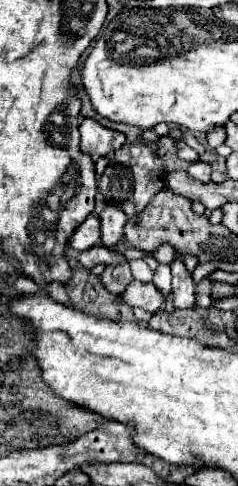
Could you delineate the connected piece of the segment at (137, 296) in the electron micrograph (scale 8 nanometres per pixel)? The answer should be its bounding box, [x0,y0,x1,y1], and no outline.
[118,281,162,313]

